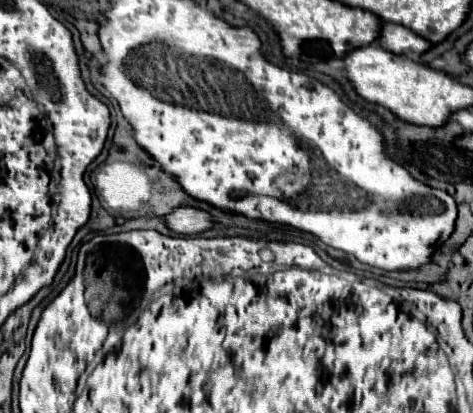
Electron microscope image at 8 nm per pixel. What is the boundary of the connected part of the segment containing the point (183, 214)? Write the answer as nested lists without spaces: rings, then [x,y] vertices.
[[[177,208],[165,216],[171,230],[179,234],[199,234],[215,226],[215,220],[209,212],[201,208]]]

